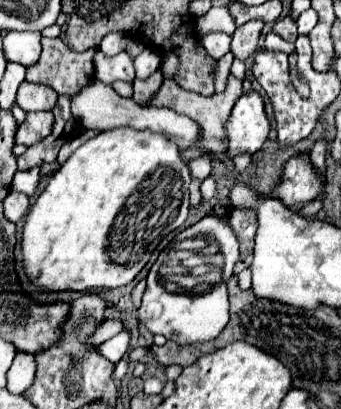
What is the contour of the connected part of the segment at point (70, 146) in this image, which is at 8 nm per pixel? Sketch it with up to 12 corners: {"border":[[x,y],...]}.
{"border":[[86,131],[80,137],[68,139],[60,153],[58,163],[66,163],[66,159],[90,137],[100,131]]}

